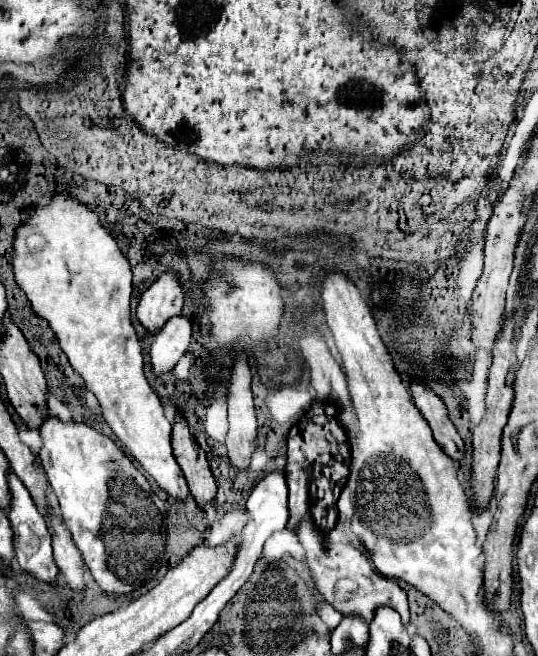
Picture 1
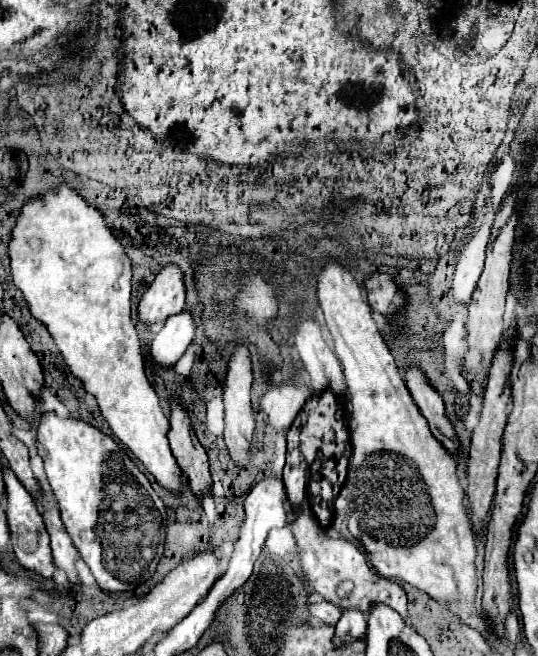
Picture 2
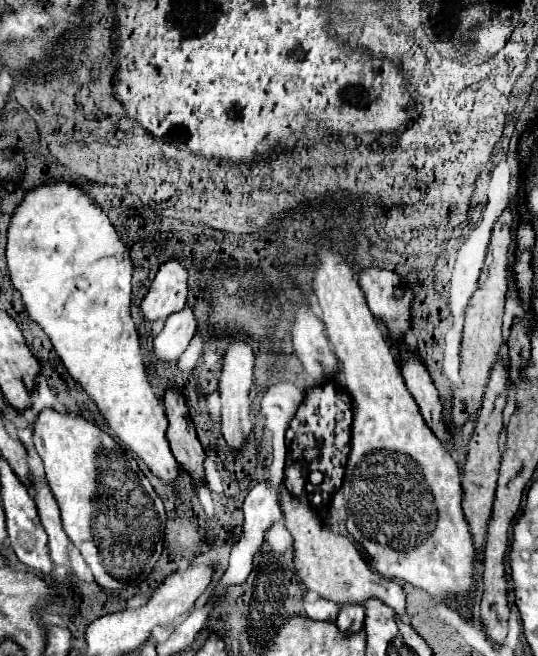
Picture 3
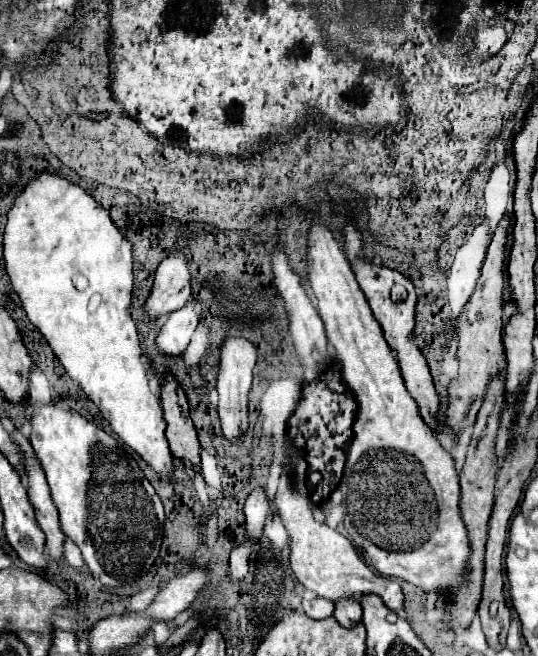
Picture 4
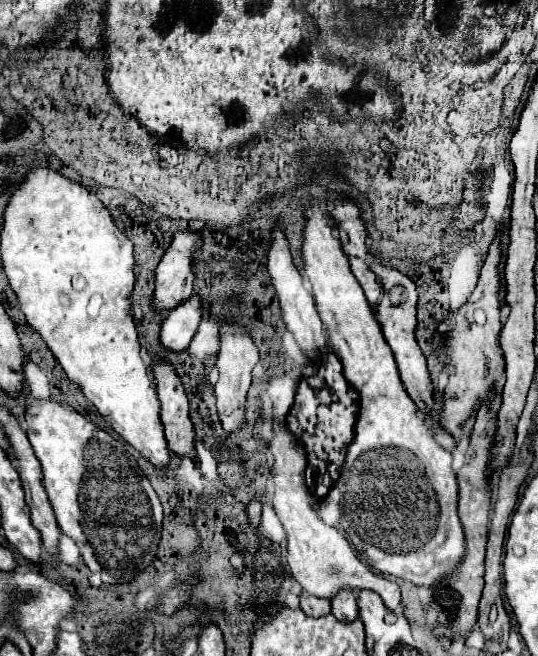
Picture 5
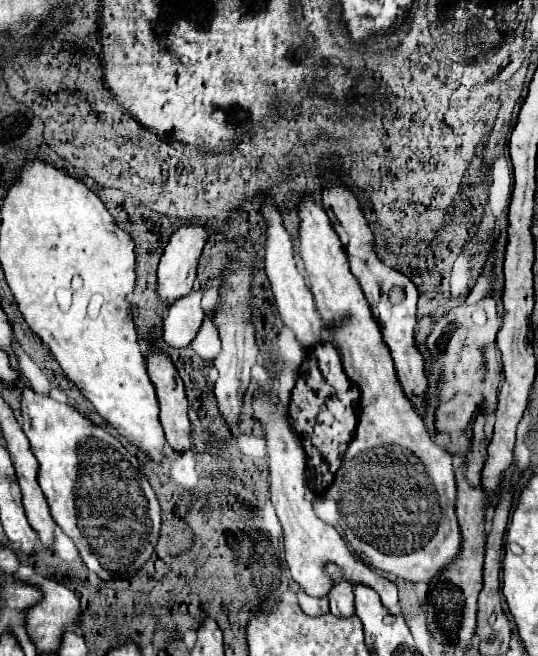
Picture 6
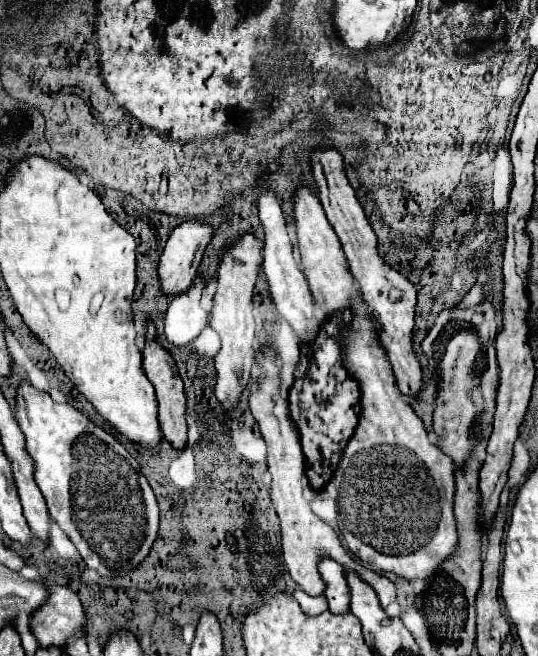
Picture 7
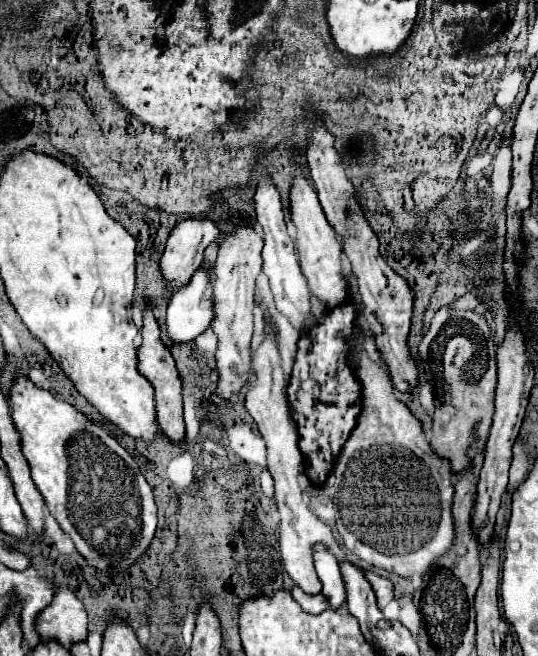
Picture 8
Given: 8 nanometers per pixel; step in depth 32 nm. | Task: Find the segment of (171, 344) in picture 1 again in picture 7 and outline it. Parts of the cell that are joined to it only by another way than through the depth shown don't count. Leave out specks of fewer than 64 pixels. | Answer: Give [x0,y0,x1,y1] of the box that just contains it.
[164,276,208,346]

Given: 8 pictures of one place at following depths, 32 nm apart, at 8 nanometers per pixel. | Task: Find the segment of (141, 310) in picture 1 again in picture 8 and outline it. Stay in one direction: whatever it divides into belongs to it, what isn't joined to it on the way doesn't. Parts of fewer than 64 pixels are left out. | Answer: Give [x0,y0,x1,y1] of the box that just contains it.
[160,220,218,290]

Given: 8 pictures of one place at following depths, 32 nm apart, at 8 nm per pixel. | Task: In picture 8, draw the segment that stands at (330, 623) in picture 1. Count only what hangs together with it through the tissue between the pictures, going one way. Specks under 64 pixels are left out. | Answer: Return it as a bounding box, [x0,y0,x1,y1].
[292,586,328,614]

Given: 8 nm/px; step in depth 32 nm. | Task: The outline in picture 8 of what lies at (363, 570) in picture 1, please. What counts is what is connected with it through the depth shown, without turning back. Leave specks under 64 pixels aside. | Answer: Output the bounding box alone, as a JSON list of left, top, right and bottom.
[246,330,394,608]

